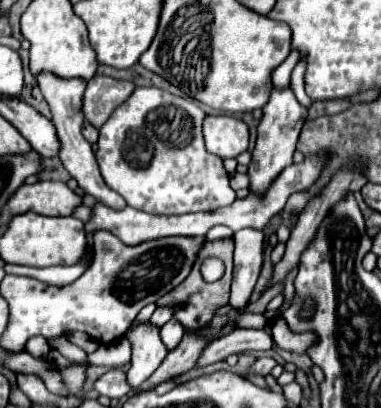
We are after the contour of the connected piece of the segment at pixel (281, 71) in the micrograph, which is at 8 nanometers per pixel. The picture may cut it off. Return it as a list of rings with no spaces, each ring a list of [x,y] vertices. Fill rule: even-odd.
[[[293,51],[271,75],[271,81],[273,81],[273,89],[285,89],[289,85],[289,77],[291,77],[291,71],[293,71],[293,61],[297,61],[299,55],[297,51]]]

